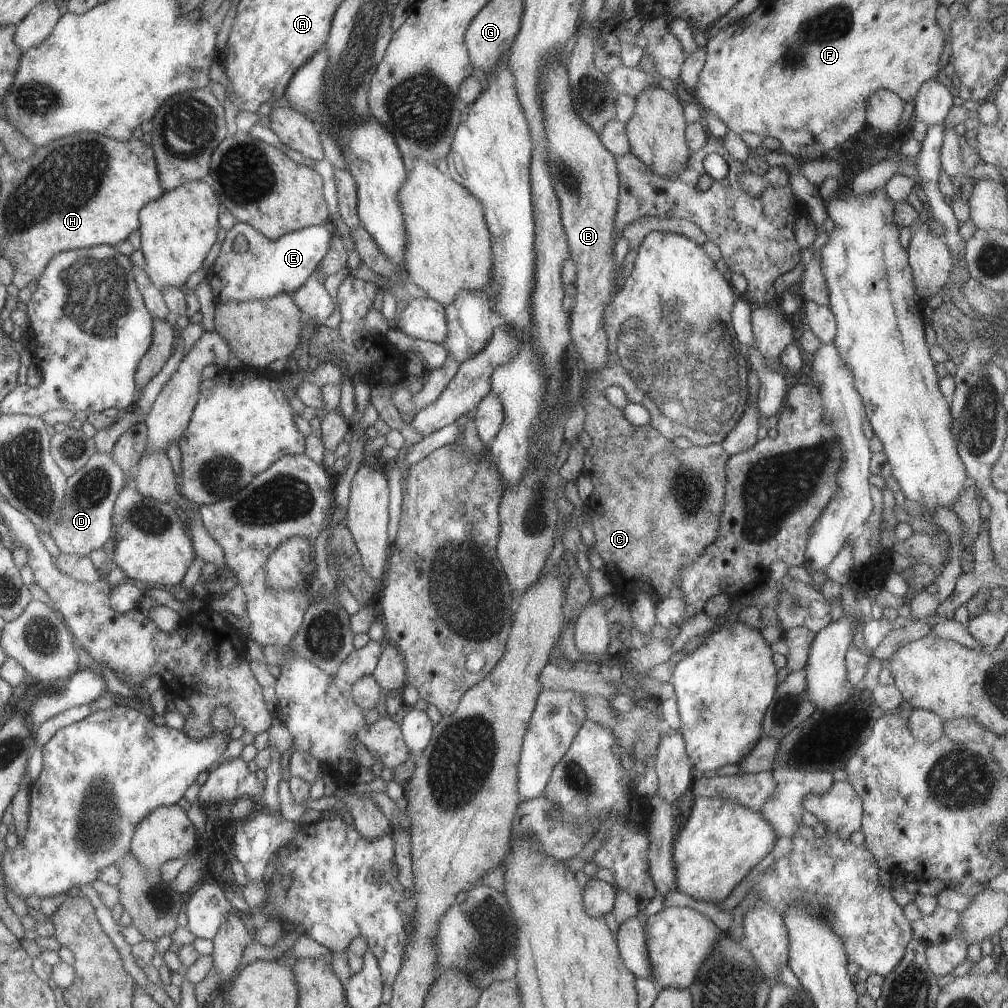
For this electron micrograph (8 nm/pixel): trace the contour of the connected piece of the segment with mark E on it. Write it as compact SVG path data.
M234 222L226 231L220 247L220 251L212 266L206 272L206 280L211 288L213 304L225 304L225 302L247 302L247 300L267 300L277 296L280 292L294 292L313 274L325 252L329 250L331 240L329 225L311 225L298 231L283 234L277 240L269 240L261 232L251 228L249 224Z

